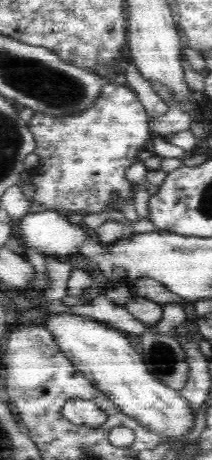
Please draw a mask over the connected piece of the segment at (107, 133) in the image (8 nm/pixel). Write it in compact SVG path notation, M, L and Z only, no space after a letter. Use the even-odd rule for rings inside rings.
M108 84L85 112L63 118L35 112L32 117L28 127L34 136L37 145L34 151L41 158L41 164L31 174L37 194L31 200L29 213L54 210L63 218L73 212L89 216L93 212L111 210L109 204L115 196L133 198L133 186L125 178L125 170L135 164L139 150L153 138L149 116L135 91L125 85Z

